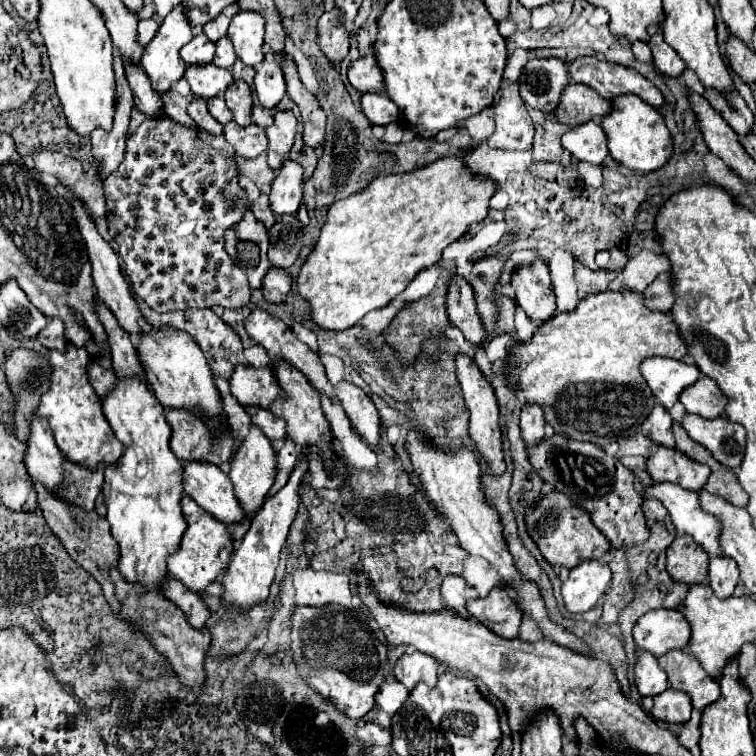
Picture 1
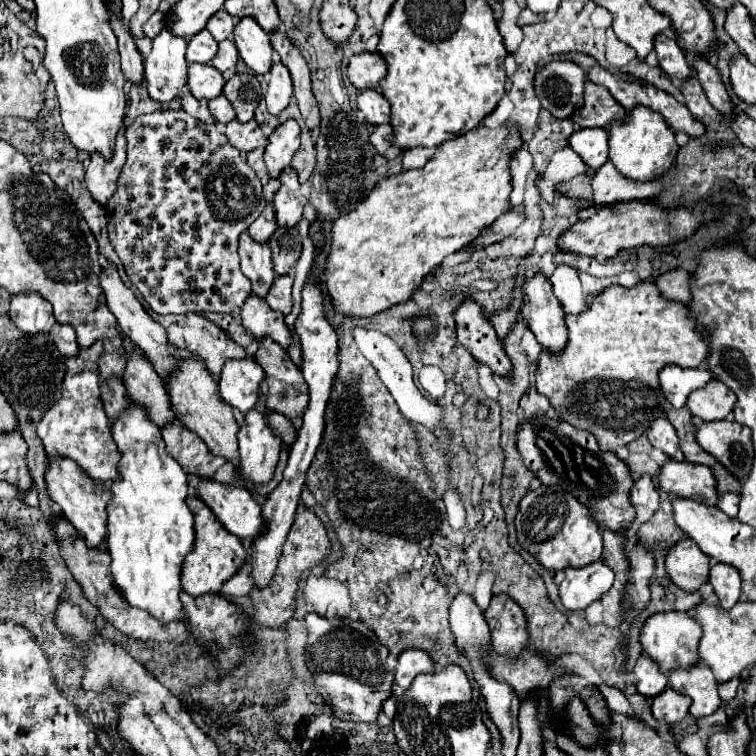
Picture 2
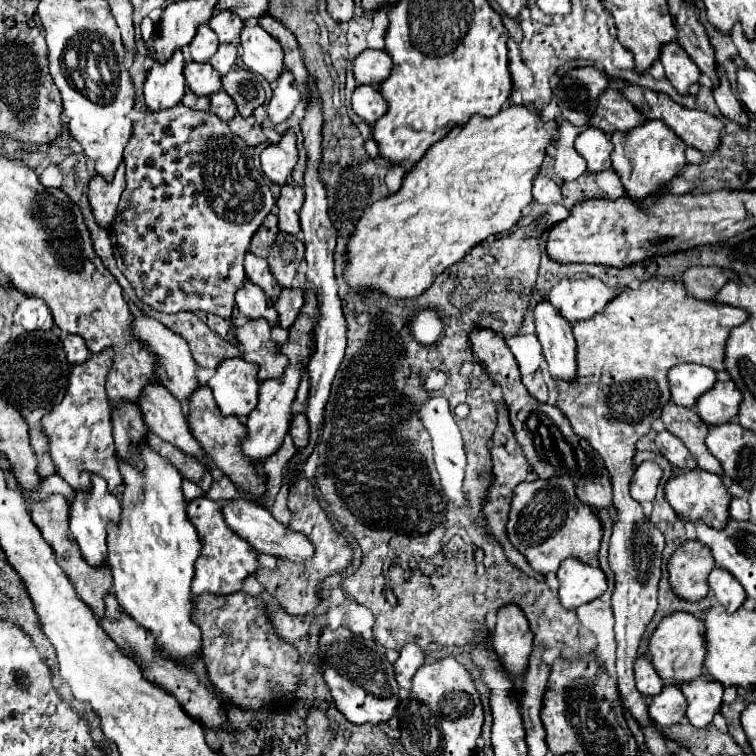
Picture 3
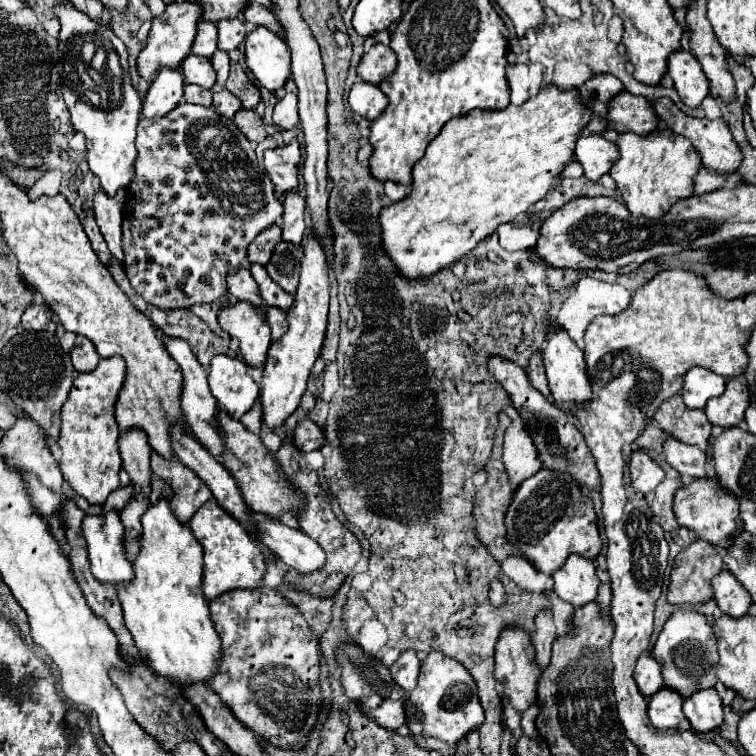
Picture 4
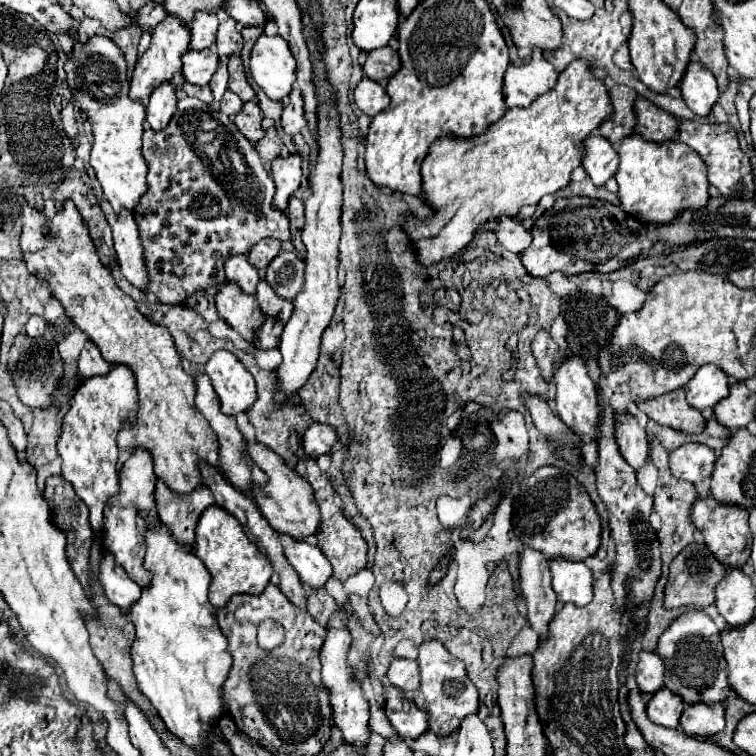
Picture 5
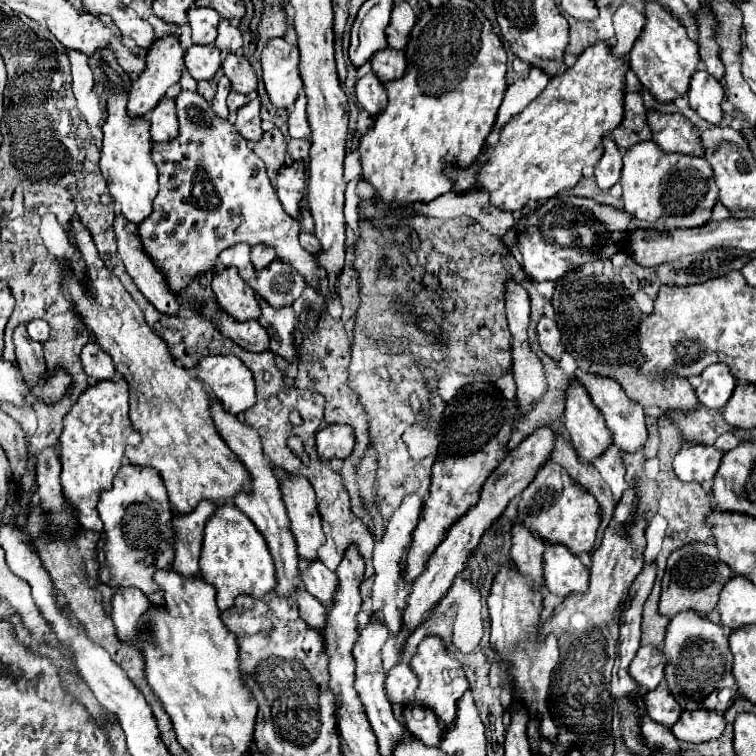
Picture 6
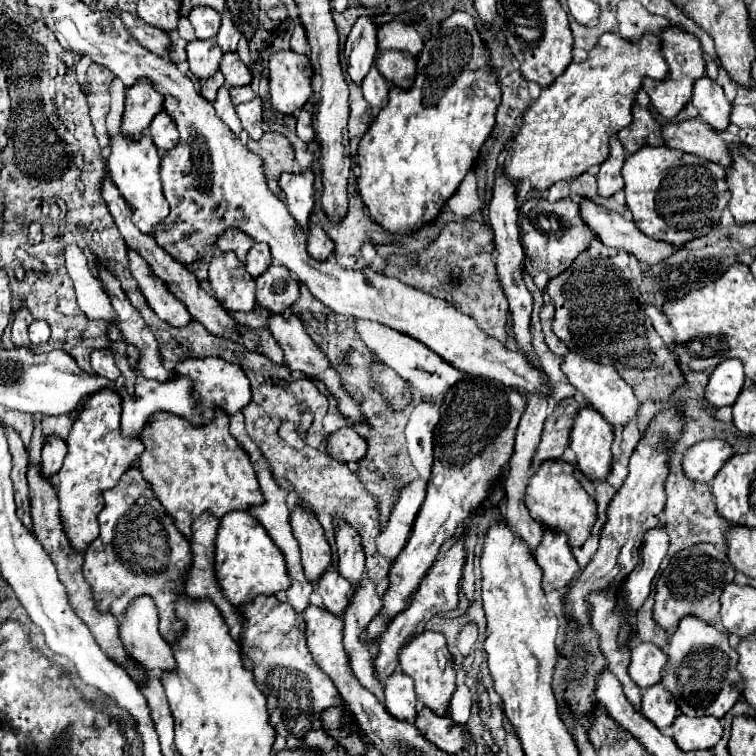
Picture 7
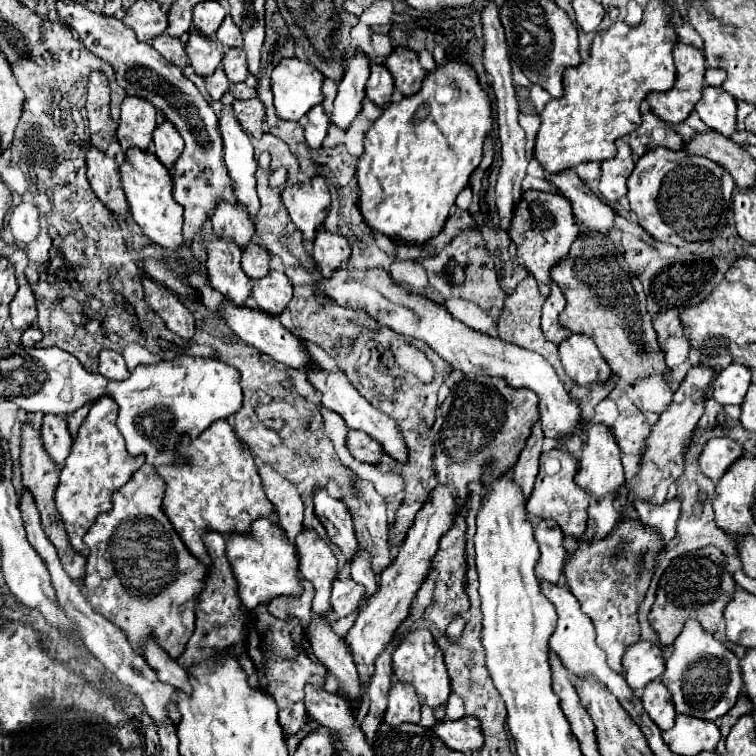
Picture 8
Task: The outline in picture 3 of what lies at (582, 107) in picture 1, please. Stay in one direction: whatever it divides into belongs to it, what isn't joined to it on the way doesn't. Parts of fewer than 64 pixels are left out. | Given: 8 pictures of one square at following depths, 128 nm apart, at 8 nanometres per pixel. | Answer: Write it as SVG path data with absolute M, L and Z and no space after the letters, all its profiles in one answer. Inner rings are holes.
M608 88L602 92L598 102L598 112L590 120L590 126L596 126L604 134L612 136L614 132L628 132L630 128L636 128L644 124L646 118L634 108L630 100L622 96L620 90Z

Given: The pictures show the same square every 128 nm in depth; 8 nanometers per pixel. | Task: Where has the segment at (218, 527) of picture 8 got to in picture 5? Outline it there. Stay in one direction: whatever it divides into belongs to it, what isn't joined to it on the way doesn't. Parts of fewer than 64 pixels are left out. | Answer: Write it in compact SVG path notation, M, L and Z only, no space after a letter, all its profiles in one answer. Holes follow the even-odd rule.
M66 200L54 218L46 218L44 212L24 204L20 224L20 246L28 270L34 274L46 270L52 296L62 302L74 326L100 348L106 362L128 366L136 378L140 402L138 422L134 426L122 426L118 432L118 448L130 452L136 448L148 450L154 458L156 476L178 494L188 494L204 486L200 476L202 462L222 470L218 462L218 440L194 404L196 384L194 378L184 372L170 332L146 320L136 308L136 302L116 286L110 270L100 262L90 232L72 200Z

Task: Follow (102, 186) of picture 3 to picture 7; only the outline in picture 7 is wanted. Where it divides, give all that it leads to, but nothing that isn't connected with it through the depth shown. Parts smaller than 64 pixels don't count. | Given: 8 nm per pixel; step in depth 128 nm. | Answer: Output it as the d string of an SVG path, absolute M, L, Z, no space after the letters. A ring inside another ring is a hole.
M130 250L128 256L130 256L130 272L138 280L138 286L146 298L146 304L154 310L154 314L160 320L168 322L170 326L176 326L176 328L188 326L192 316L186 304L180 302L158 276L154 276L148 262L140 254Z

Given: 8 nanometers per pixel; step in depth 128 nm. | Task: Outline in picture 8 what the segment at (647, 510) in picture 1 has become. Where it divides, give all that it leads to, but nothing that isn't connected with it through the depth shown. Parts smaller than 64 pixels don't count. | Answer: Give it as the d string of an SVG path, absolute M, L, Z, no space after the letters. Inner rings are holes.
M570 334L560 342L560 358L566 374L576 384L606 382L612 374L610 366L600 356L594 340L586 334Z

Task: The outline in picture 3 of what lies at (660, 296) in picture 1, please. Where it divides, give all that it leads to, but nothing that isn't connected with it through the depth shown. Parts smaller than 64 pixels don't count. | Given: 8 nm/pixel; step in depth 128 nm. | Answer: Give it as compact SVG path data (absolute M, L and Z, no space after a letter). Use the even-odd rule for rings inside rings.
M704 266L688 268L682 276L686 290L700 300L714 300L714 296L720 292L720 288L728 280L738 280L738 276L730 270L722 270L716 266L712 266L712 268L704 268Z

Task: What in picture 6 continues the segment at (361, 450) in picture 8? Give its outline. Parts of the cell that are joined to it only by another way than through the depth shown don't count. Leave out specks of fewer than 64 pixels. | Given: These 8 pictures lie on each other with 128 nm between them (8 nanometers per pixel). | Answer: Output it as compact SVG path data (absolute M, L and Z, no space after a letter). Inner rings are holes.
M330 424L316 434L316 448L322 460L348 458L356 446L356 436L346 424Z

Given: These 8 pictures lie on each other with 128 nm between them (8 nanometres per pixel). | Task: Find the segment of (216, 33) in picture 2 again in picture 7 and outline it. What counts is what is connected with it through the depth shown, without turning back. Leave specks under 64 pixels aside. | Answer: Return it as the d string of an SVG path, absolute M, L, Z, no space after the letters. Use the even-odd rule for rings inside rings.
M228 14L222 16L222 26L220 26L220 32L218 32L216 40L218 40L218 46L222 48L222 52L236 52L240 32L238 32L238 28L234 26L234 22Z

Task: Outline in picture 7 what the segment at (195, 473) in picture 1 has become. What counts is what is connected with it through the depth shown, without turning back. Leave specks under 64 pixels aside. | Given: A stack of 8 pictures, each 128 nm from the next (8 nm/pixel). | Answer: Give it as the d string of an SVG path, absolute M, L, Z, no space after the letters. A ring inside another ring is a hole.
M328 570L314 588L324 598L324 606L328 612L340 616L344 608L348 608L352 586L336 570Z

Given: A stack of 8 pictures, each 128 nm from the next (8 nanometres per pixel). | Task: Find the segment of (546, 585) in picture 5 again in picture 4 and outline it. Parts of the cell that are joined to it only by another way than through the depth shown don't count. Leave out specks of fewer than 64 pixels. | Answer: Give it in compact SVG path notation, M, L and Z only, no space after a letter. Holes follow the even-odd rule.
M552 610L536 614L536 632L532 634L532 644L536 648L536 662L540 668L546 668L550 662L552 644L556 640L556 626L552 622Z

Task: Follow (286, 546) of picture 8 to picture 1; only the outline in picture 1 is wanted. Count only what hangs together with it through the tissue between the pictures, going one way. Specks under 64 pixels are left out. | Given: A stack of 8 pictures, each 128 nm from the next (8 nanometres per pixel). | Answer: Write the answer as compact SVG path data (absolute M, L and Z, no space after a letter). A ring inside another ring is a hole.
M190 496L182 498L182 512L184 512L184 518L188 522L188 528L184 532L180 550L168 558L168 572L176 580L180 580L188 590L200 594L200 592L204 592L204 588L208 584L212 584L218 578L218 574L222 570L228 568L230 556L234 552L232 536L226 528L226 524L222 524L212 514L202 510Z

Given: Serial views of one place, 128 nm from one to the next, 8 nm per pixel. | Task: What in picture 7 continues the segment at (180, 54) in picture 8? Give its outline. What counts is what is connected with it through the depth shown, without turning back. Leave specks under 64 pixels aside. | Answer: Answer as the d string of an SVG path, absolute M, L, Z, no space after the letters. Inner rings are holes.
M120 12L122 22L126 24L128 32L150 52L156 56L166 56L170 52L170 36L168 32L160 32L160 28L150 28L150 24L144 24L138 16L132 16L128 12Z

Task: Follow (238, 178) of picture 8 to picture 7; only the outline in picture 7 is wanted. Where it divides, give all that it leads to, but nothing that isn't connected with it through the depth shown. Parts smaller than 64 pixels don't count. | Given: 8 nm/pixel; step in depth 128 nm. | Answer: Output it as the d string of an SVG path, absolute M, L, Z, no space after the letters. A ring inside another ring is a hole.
M222 86L222 88L218 90L218 98L216 98L216 102L214 102L214 108L216 108L218 118L220 118L220 120L222 120L222 122L224 122L236 136L240 136L240 134L242 134L242 124L240 124L236 112L234 112L232 102L230 102L228 88Z

